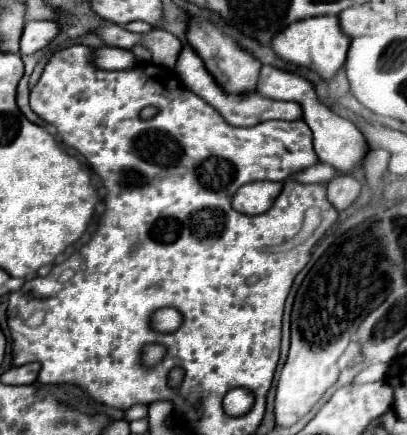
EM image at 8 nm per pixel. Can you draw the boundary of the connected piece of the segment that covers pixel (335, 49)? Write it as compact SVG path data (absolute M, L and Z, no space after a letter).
M313 16L305 20L297 20L277 32L271 40L273 50L287 62L295 66L305 66L315 70L321 78L329 80L335 76L335 72L345 64L345 56L349 50L351 38L341 30L337 16Z

